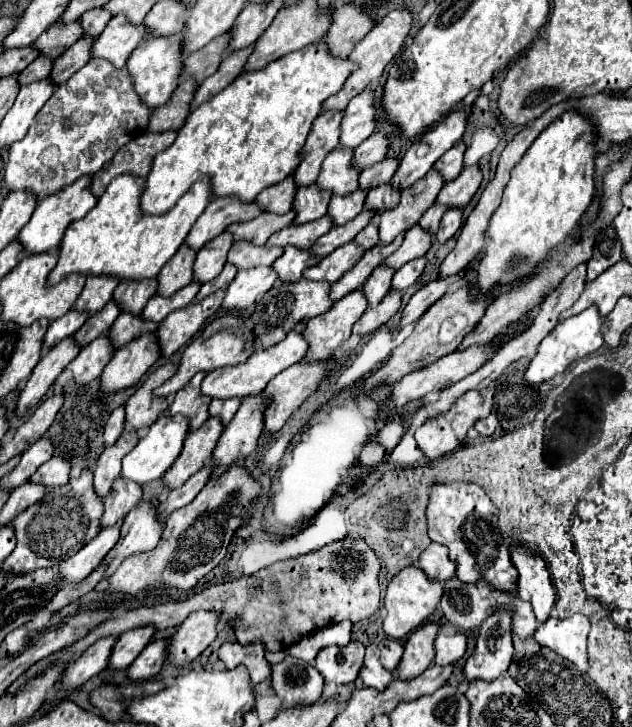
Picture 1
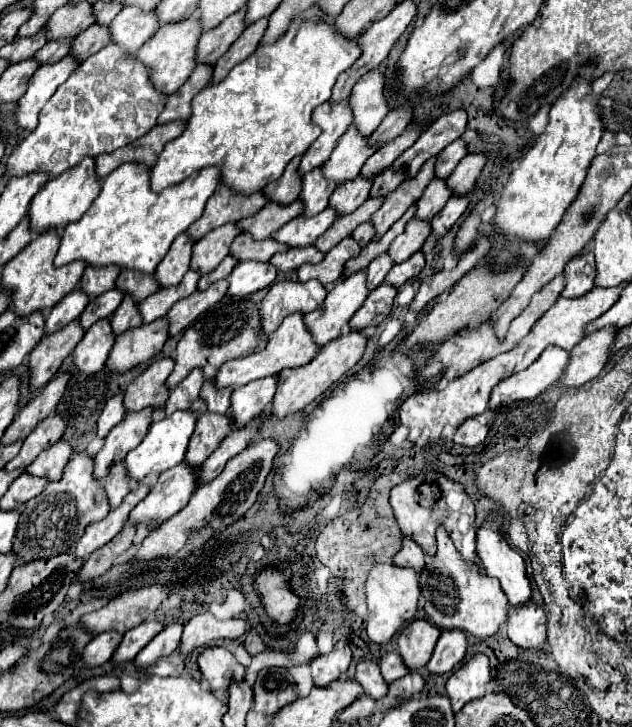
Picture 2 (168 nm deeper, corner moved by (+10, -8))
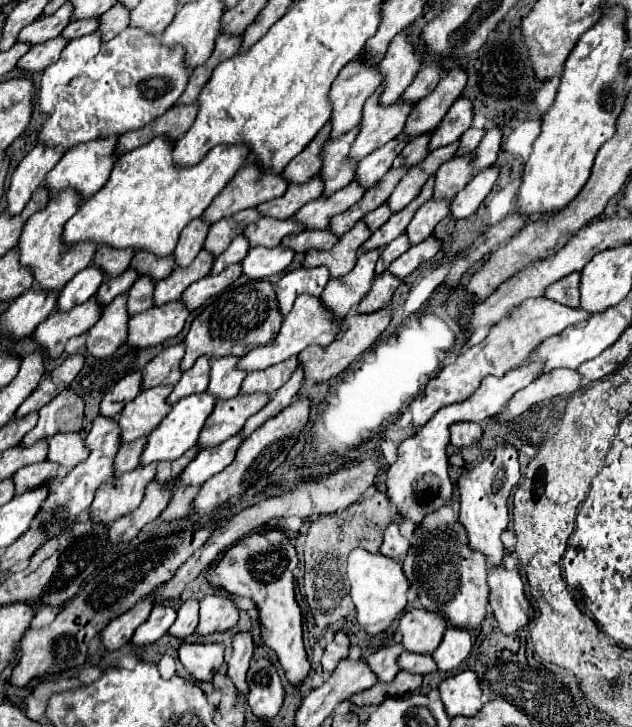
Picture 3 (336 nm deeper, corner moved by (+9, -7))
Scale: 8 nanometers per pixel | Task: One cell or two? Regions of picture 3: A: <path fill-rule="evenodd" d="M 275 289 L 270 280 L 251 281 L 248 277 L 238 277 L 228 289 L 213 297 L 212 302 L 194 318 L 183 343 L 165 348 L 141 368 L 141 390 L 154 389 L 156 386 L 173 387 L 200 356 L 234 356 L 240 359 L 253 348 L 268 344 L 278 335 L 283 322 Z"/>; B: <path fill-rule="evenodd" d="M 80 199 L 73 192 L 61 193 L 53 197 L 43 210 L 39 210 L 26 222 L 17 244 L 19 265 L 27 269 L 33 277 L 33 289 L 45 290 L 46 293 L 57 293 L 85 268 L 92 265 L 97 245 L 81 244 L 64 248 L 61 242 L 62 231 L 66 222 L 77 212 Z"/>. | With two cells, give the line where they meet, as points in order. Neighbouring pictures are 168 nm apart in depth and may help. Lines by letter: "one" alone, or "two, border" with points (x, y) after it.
A: two, border (183, 342), (184, 353), (179, 363), (179, 368), (183, 372)
B: one

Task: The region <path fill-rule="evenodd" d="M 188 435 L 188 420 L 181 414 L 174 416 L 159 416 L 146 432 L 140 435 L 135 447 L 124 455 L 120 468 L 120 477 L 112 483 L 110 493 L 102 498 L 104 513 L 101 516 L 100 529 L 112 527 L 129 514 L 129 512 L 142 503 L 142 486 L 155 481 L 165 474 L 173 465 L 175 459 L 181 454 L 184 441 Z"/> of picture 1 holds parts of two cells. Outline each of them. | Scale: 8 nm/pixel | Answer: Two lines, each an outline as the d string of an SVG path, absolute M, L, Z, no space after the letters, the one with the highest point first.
M181 414L174 416L159 416L155 423L151 424L146 432L140 435L135 447L124 455L120 468L122 479L146 485L149 481L155 481L165 474L165 471L173 465L175 459L181 454L184 441L188 435L188 420Z
M117 477L112 483L110 493L102 498L104 513L101 516L100 529L112 527L142 503L143 490L138 483Z

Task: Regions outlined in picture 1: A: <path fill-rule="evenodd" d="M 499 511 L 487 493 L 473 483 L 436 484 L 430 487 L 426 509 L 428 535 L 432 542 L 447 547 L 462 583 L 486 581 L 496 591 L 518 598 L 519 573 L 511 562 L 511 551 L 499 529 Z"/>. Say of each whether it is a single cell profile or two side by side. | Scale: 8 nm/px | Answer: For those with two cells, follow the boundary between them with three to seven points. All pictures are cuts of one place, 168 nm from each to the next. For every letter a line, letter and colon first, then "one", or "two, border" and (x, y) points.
A: one

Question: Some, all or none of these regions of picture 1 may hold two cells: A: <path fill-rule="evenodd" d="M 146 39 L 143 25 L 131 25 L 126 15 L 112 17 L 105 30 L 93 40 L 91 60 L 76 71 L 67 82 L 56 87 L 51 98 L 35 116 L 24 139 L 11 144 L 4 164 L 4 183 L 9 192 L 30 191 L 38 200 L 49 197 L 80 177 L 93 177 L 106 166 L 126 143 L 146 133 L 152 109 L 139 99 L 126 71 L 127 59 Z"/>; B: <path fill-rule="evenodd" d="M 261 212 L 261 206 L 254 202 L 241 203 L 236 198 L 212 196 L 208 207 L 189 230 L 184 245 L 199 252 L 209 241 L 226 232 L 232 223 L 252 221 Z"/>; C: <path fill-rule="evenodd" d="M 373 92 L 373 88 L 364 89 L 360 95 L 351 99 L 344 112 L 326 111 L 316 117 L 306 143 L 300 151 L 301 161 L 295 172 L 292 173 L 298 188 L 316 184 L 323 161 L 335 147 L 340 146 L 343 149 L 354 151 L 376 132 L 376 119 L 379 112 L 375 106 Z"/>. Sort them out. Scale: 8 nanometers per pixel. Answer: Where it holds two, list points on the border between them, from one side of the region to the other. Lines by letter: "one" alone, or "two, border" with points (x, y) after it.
A: two, border (91, 58), (104, 58), (116, 68), (125, 68)
B: one
C: two, border (344, 112), (339, 125), (339, 145)

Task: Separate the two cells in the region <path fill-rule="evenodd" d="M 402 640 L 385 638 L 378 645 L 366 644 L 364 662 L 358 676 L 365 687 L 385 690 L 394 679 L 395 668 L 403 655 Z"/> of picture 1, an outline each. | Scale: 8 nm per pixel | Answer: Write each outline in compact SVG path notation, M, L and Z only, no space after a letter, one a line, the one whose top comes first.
M385 638L379 642L378 648L380 652L381 665L383 665L383 667L388 671L394 672L403 655L403 641L393 638Z
M366 644L364 662L358 676L361 677L365 687L385 690L394 679L395 674L381 665L378 645Z

